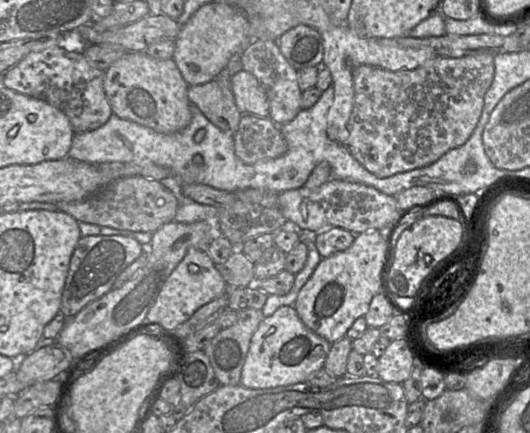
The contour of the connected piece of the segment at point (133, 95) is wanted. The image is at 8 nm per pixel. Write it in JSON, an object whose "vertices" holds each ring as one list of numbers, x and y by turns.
{"vertices":[[127,51,105,70,103,86,112,112,122,119,163,134,180,131,191,122,189,85,173,58,160,60,145,52]]}

